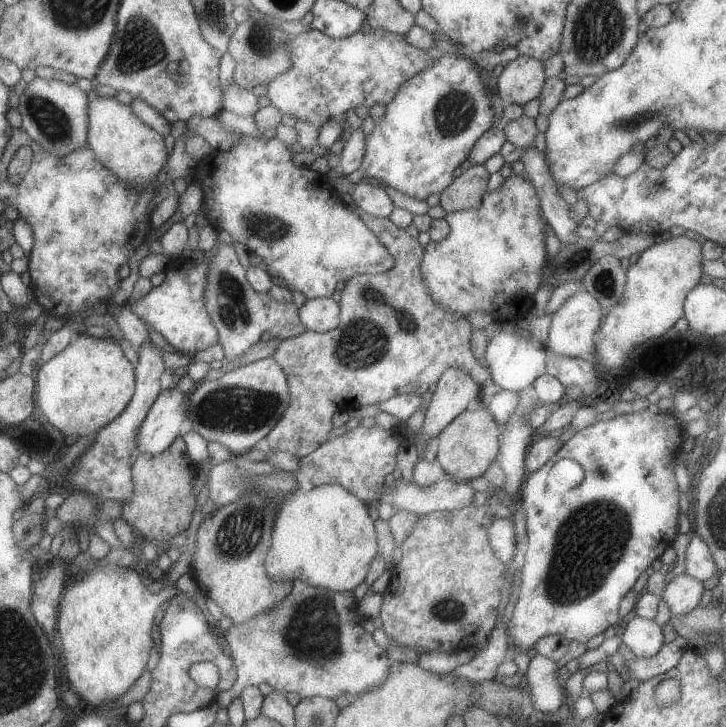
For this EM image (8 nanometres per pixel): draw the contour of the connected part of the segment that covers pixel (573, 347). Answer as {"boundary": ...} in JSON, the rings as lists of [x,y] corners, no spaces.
{"boundary":[[[586,290],[579,291],[555,312],[549,330],[548,351],[565,357],[578,357],[580,354],[592,354],[596,335],[603,323],[606,311],[592,294]]]}

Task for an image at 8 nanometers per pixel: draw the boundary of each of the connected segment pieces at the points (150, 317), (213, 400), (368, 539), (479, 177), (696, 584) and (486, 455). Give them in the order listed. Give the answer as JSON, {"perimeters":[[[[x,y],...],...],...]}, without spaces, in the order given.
{"perimeters":[[[[184,256],[169,261],[164,282],[152,287],[141,298],[130,297],[124,305],[148,326],[159,332],[168,344],[180,353],[193,356],[195,352],[206,350],[219,342],[219,332],[214,326],[209,312],[205,307],[205,290],[208,282],[208,267]]],[[[274,357],[238,366],[216,380],[204,379],[190,393],[188,424],[207,441],[221,442],[234,456],[241,457],[278,424],[290,402],[286,373]]],[[[320,485],[305,491],[301,486],[282,498],[274,518],[272,544],[266,556],[266,574],[275,581],[302,581],[332,592],[352,591],[365,580],[378,543],[374,521],[368,513],[369,504],[340,485]]],[[[483,164],[471,165],[464,170],[459,177],[454,177],[453,181],[446,187],[446,190],[441,192],[439,204],[447,213],[454,211],[477,209],[483,201],[483,194],[488,191],[486,185],[490,173]]],[[[684,573],[677,575],[665,586],[662,593],[672,617],[686,616],[692,612],[702,600],[704,586],[697,578]]],[[[486,408],[473,412],[464,411],[439,434],[439,449],[436,459],[445,470],[447,476],[452,476],[456,482],[468,482],[483,476],[488,467],[498,458],[500,450],[501,430],[499,424]]]]}

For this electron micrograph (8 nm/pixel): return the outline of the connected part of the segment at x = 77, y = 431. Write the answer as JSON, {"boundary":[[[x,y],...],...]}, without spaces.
{"boundary":[[[84,331],[62,352],[45,362],[38,370],[36,408],[40,409],[50,424],[66,436],[88,437],[109,425],[128,406],[135,393],[135,368],[124,355],[120,343],[109,335],[95,338]]]}

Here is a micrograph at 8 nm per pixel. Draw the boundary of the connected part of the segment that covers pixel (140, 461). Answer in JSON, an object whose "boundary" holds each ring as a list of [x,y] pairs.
{"boundary":[[[178,437],[170,446],[159,453],[140,453],[131,466],[135,484],[133,497],[123,504],[123,519],[148,540],[164,549],[170,547],[171,539],[188,530],[192,513],[196,508],[196,496],[193,493],[194,464],[182,437]]]}

